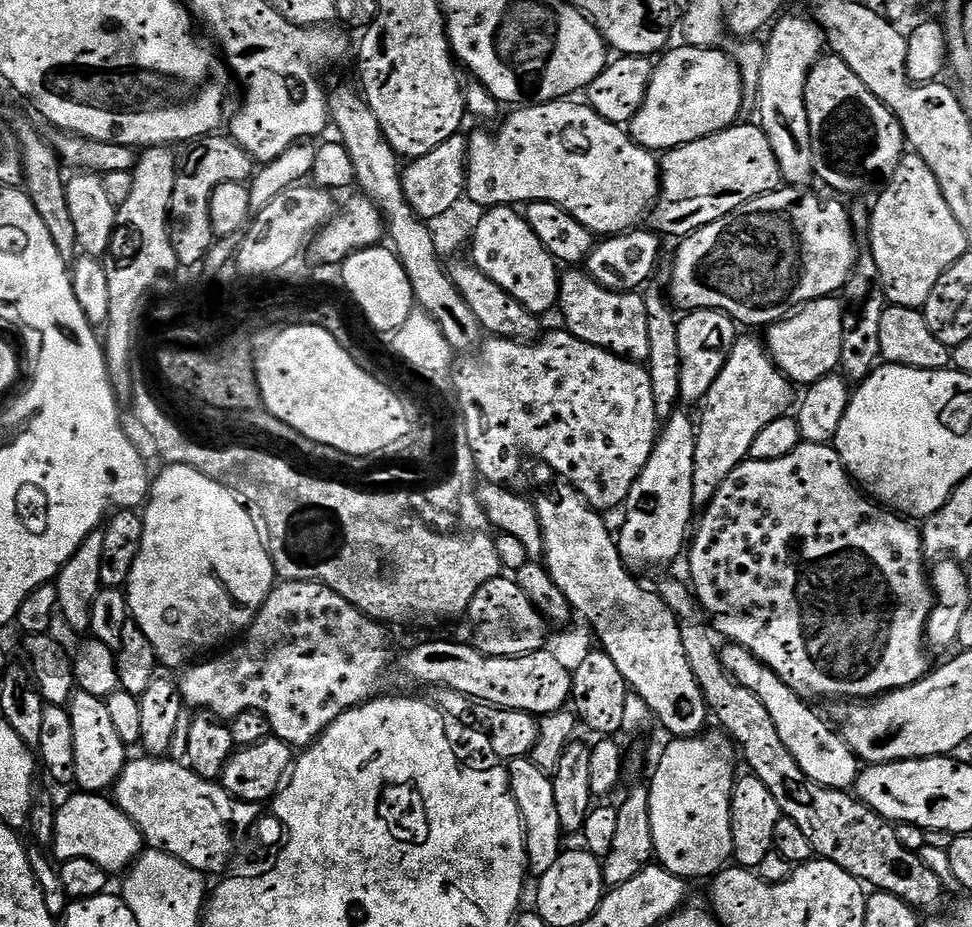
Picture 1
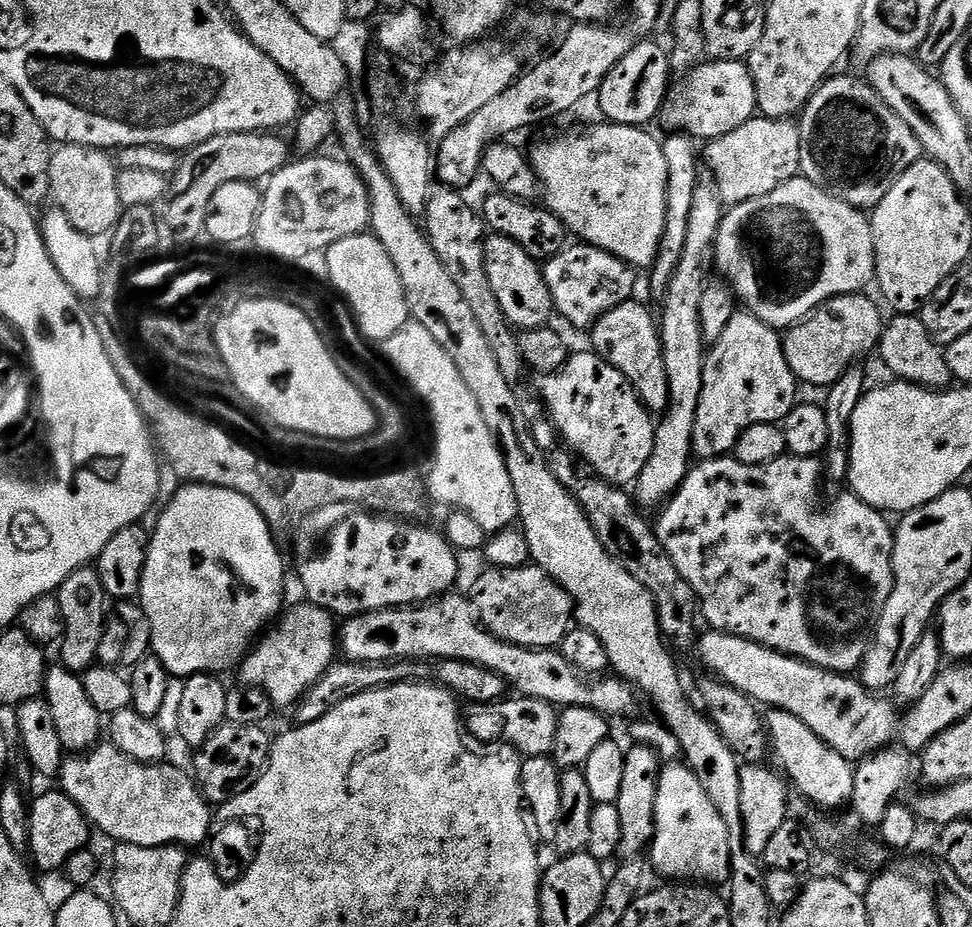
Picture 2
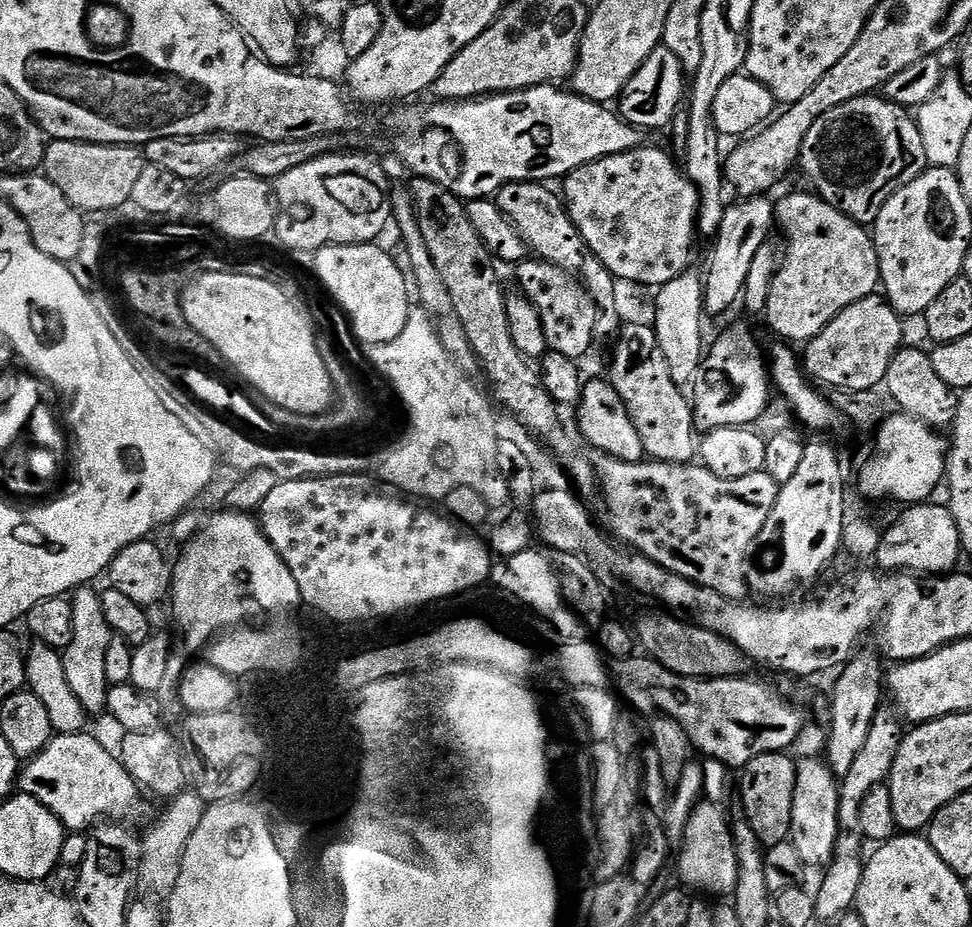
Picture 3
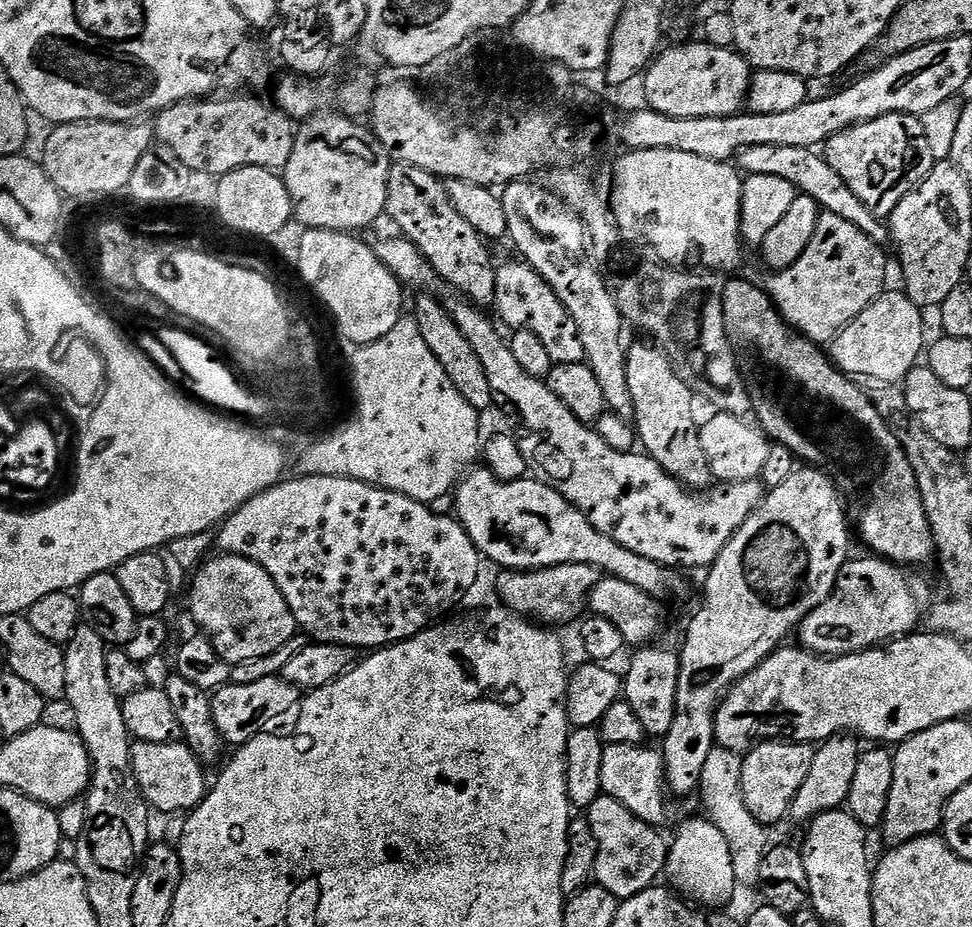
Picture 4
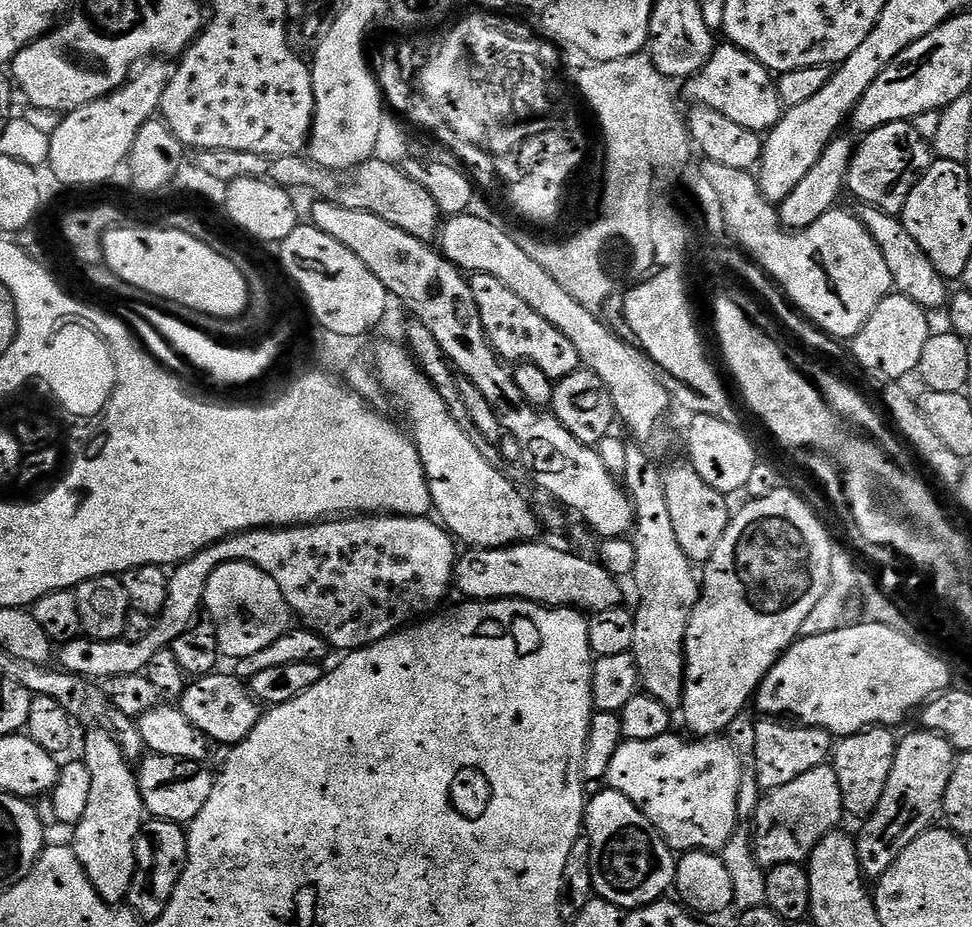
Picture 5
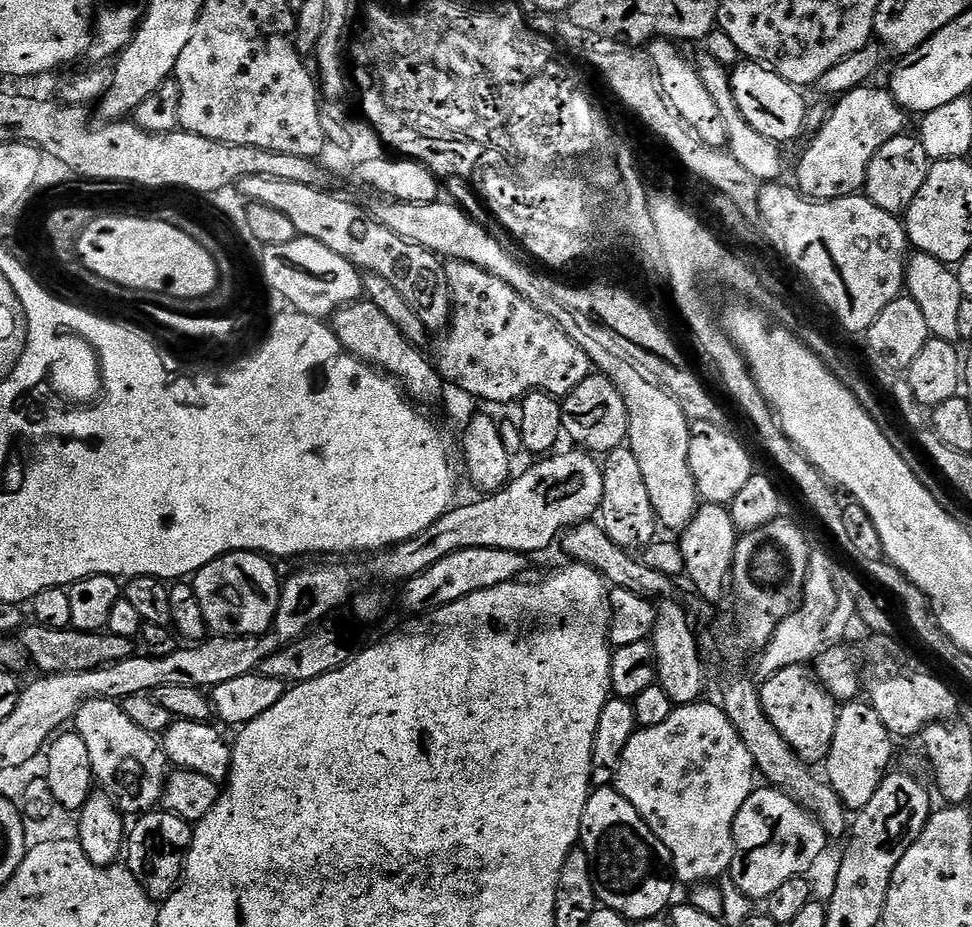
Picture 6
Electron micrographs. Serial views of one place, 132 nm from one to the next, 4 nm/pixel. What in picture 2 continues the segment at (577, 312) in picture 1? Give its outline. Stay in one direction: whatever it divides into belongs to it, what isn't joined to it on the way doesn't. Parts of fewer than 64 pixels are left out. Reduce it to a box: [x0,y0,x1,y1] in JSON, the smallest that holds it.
[590,298,671,414]

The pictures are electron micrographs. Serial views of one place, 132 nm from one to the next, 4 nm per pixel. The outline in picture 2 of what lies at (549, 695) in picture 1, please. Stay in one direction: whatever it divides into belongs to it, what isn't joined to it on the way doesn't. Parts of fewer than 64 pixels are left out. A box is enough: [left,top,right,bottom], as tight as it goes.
[294,658,506,725]

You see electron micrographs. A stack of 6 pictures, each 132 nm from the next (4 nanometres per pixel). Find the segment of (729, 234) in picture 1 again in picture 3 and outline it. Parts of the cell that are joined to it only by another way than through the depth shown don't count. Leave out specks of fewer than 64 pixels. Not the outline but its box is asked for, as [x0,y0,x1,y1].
[766,192,880,342]

